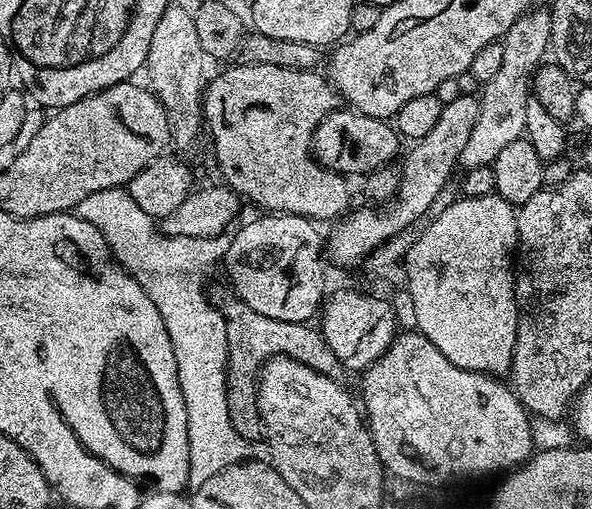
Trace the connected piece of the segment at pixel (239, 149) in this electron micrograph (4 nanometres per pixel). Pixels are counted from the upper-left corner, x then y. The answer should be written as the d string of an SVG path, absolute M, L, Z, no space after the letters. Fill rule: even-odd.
M236 63L233 69L224 69L216 78L207 82L203 90L203 120L206 122L206 129L212 132L212 145L216 148L216 161L220 164L220 173L223 180L235 193L239 193L245 202L253 201L256 205L261 205L261 210L271 211L272 213L293 213L299 217L309 218L317 223L335 222L337 219L349 212L348 205L348 185L341 174L332 169L325 169L316 160L312 152L312 134L315 133L318 123L328 113L333 113L341 104L342 98L336 92L336 88L328 80L323 72L311 69L291 69L290 67L274 67L273 65L251 65Z

